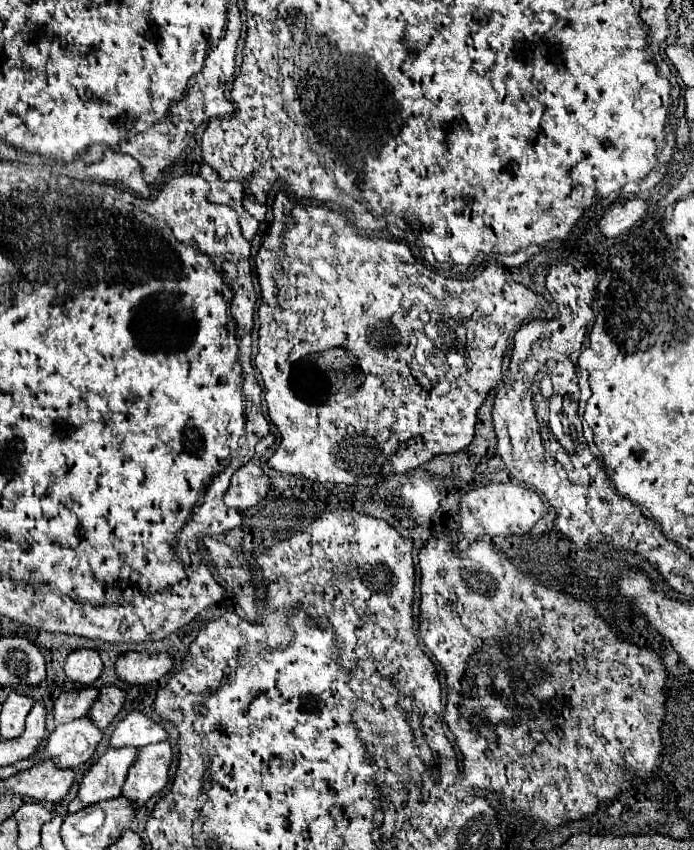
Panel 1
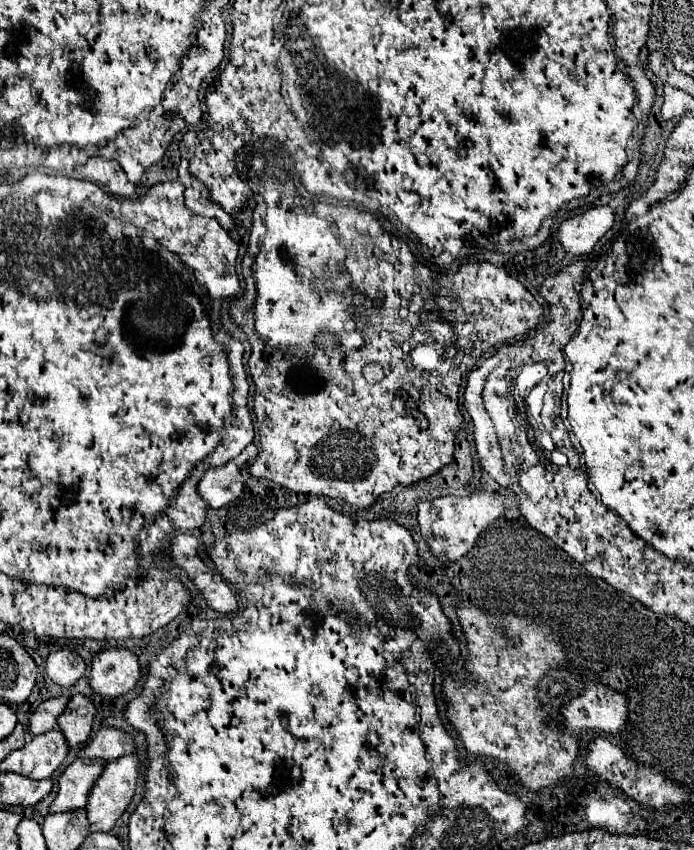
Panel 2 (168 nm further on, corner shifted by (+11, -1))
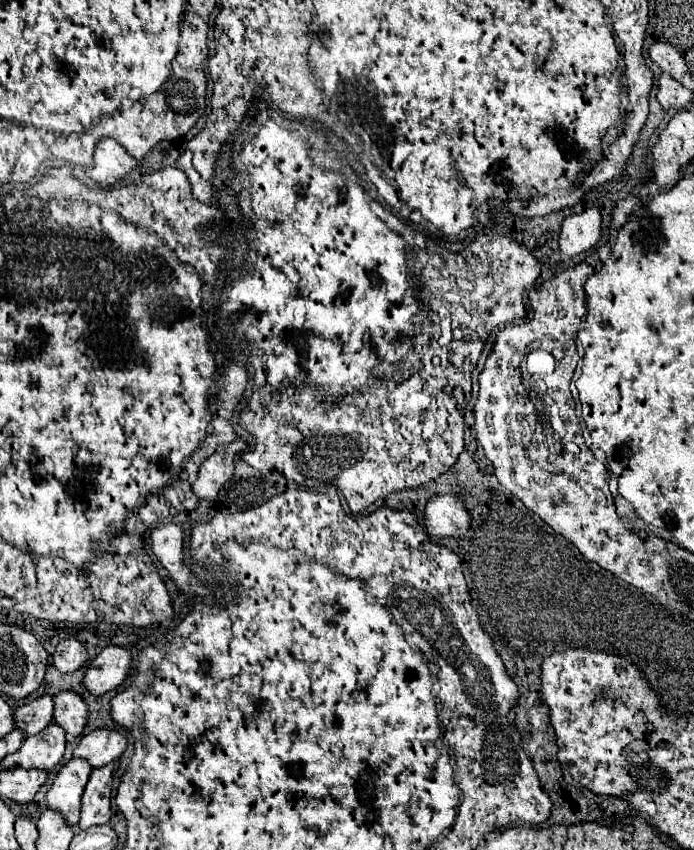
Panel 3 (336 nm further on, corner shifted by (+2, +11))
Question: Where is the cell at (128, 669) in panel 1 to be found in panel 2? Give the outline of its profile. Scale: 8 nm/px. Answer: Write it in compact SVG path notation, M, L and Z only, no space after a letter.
M106 649L94 655L88 679L96 693L118 697L136 687L140 681L140 665L128 649Z

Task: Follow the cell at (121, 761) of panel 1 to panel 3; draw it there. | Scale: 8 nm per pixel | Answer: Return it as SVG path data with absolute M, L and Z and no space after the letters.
M71 759L65 763L53 785L47 791L47 807L61 813L65 823L75 827L81 811L81 795L89 781L91 767L83 759Z

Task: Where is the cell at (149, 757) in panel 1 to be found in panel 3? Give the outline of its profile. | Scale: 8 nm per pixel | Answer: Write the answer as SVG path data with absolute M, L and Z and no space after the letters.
M115 763L91 771L89 783L85 785L85 793L81 797L81 819L77 823L79 829L101 825L111 819L113 773L115 773Z

